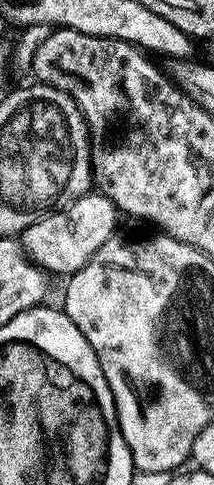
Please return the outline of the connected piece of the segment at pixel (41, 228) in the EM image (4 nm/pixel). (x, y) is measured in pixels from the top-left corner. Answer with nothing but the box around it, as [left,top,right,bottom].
[18,194,118,274]

